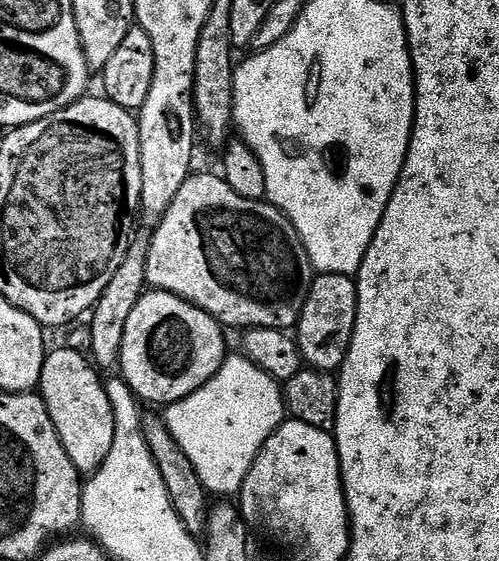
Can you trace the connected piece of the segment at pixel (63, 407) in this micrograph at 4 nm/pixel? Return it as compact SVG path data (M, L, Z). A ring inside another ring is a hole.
M49 352L45 356L38 386L58 433L67 434L68 423L74 432L74 441L70 443L72 464L86 475L97 471L103 465L118 434L115 406L109 394L108 397L104 394L104 385L99 373L92 367L90 357L85 352Z

